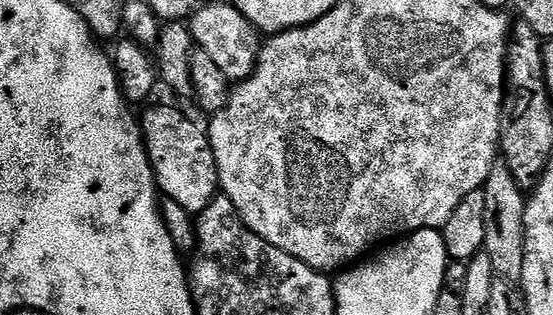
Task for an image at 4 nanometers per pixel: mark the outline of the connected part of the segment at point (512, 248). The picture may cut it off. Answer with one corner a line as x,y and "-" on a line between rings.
498,163
490,171
482,191
486,195
486,243
483,253
490,255
493,271
499,280
519,282
522,275
522,263
526,260
525,190
516,182
507,166

